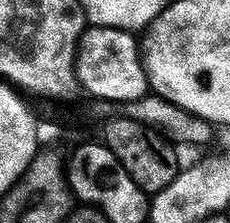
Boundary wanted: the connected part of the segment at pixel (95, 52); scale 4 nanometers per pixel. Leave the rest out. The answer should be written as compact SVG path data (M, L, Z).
M89 25L76 45L76 80L92 93L93 99L124 102L138 100L149 93L148 77L140 63L137 35L109 26Z

